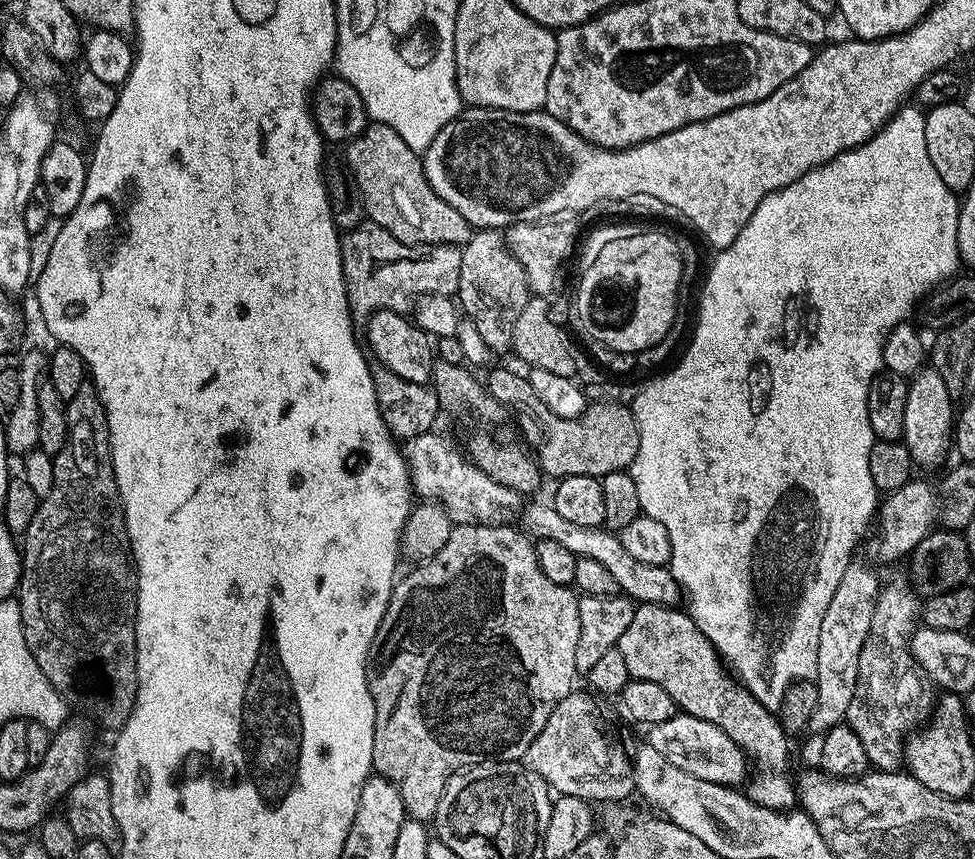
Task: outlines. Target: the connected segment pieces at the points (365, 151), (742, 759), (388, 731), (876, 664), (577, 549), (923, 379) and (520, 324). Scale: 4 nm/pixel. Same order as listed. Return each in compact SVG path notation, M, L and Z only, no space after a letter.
M375 122L369 123L362 134L348 141L346 151L348 151L347 171L354 181L355 191L359 199L363 201L364 211L371 223L382 226L404 244L463 246L468 243L474 231L472 225L466 222L466 218L462 218L462 214L458 214L458 210L454 210L454 206L450 206L450 202L438 198L438 194L430 186L424 173L423 159L417 152L410 150L410 146L406 146L406 142L402 142L402 138L398 138L398 134L390 130L390 126Z
M677 714L666 722L658 722L647 729L646 742L666 758L666 762L674 762L678 770L686 770L686 774L694 774L694 778L702 778L706 782L740 786L749 779L750 761L743 750L735 744L714 722L706 722L702 718L694 718L687 714Z
M508 524L455 525L450 534L450 538L446 542L446 546L442 546L442 550L438 550L438 554L434 554L428 560L417 563L413 567L416 569L409 576L401 575L397 579L392 590L390 602L386 606L386 614L378 626L378 634L374 634L374 642L368 651L368 685L370 686L370 698L374 698L374 758L372 759L372 766L375 775L386 778L390 782L394 782L394 786L398 786L398 794L402 794L404 811L413 820L422 820L425 822L435 821L438 802L442 798L448 780L455 772L471 768L473 764L516 762L523 758L526 750L530 750L530 742L534 742L534 738L538 738L538 734L542 734L542 726L546 726L550 714L554 714L554 706L558 706L558 702L562 702L562 698L566 698L574 691L575 684L572 683L578 679L574 653L578 651L578 634L580 633L580 627L578 626L578 602L580 601L580 596L571 587L558 586L558 582L550 582L550 578L546 578L546 574L542 574L542 566L538 566L535 543L519 527L516 527L517 529L512 527L514 526L509 526Z
M907 579L904 580L892 580L889 584L887 581L878 594L874 618L870 621L870 634L866 634L862 658L858 658L858 682L854 686L854 698L850 698L850 710L846 717L846 722L854 734L858 734L862 747L866 749L869 765L881 772L897 771L904 764L904 745L908 737L929 719L934 708L934 685L924 675L912 653L912 635L916 633L922 616L922 600L915 587Z
M551 503L532 504L523 509L522 528L529 537L536 540L549 540L558 542L561 546L566 546L578 558L594 558L605 570L610 570L610 575L614 577L614 582L618 582L620 592L635 600L637 605L641 604L667 604L676 606L681 603L682 589L674 577L672 571L667 566L646 566L646 562L638 562L638 558L633 558L622 546L619 535L609 532L607 528L591 528L590 526L577 526L567 518L562 518L558 510L552 507Z
M925 366L908 380L906 394L906 422L904 423L903 441L910 450L910 458L917 469L936 468L948 452L954 448L954 394L942 382L942 374L931 366Z
M536 294L529 297L526 306L523 307L518 321L515 322L512 331L512 350L517 356L528 365L527 367L550 370L550 374L559 374L561 378L574 380L581 386L596 384L602 377L602 370L592 357L588 355L583 347L580 348L572 341L572 336L560 324L552 321L548 313L548 304L543 295Z

